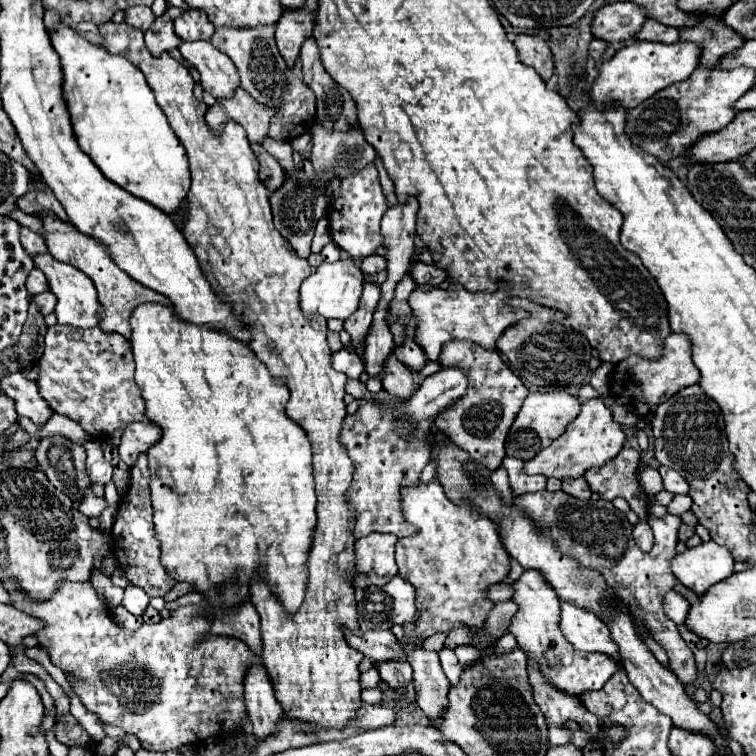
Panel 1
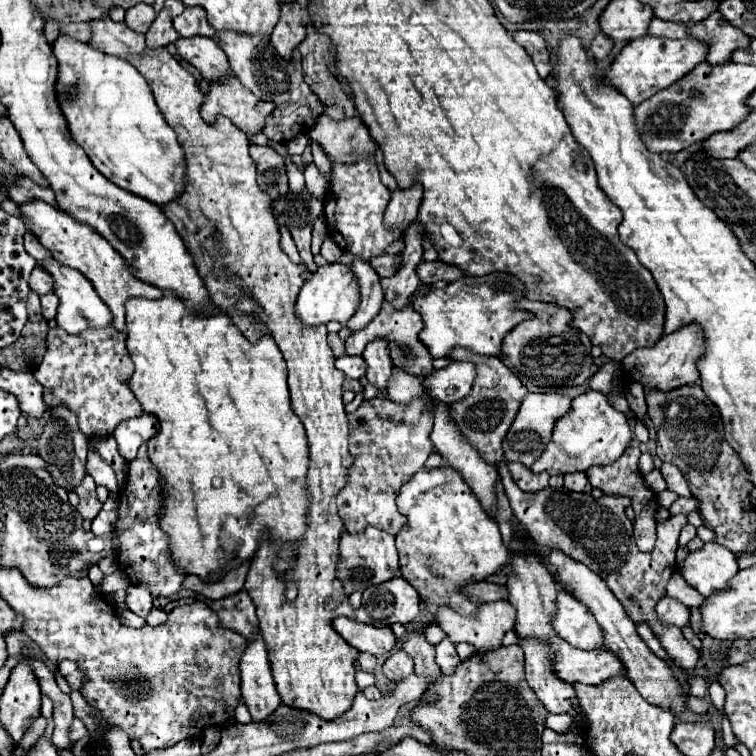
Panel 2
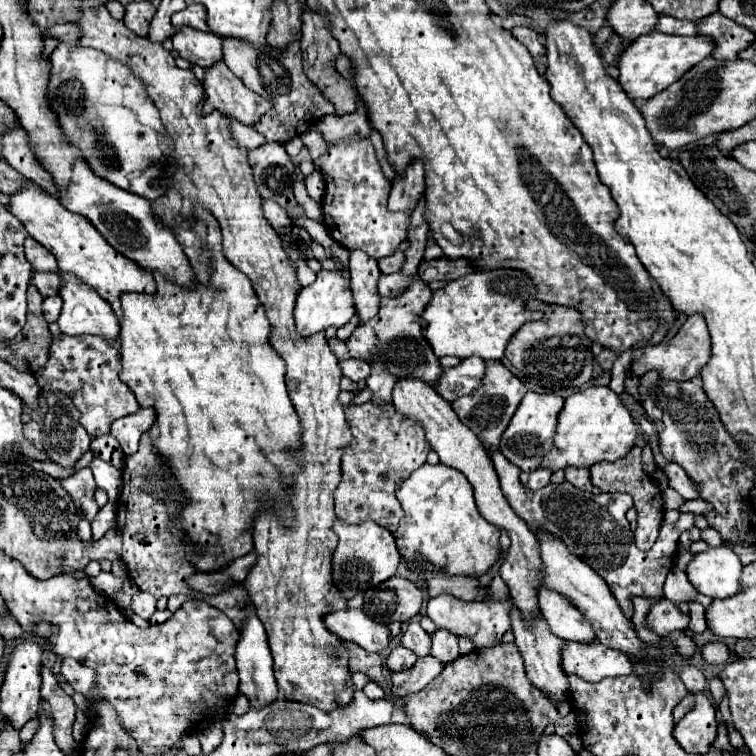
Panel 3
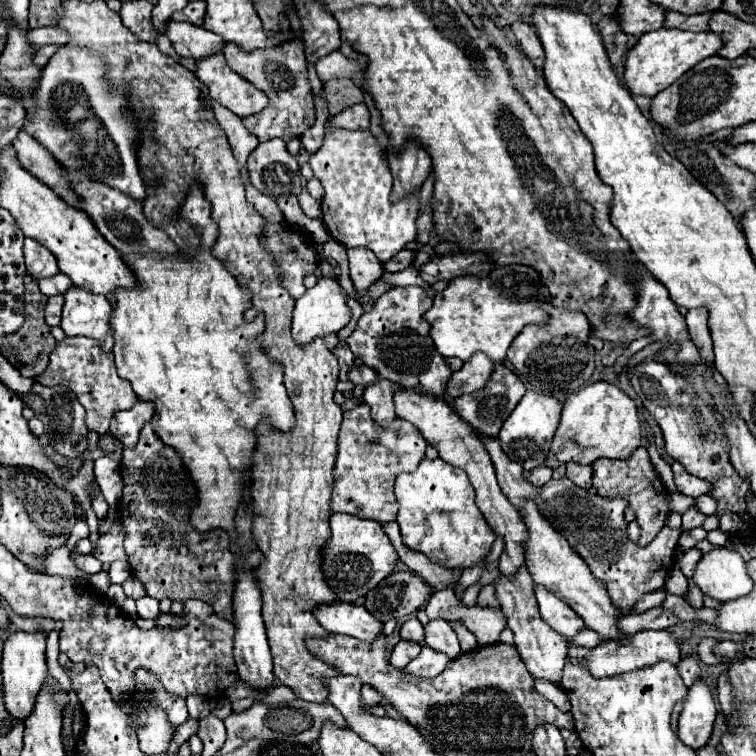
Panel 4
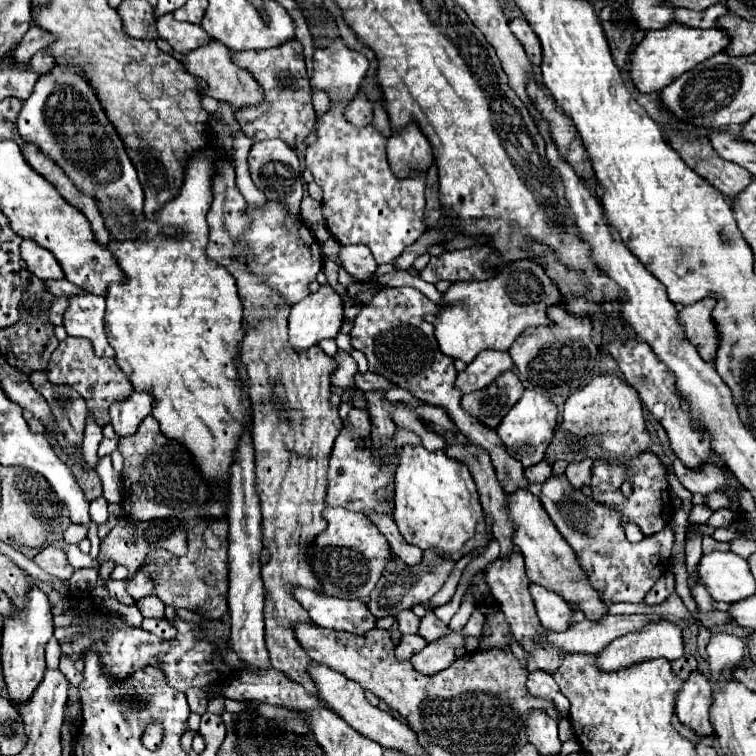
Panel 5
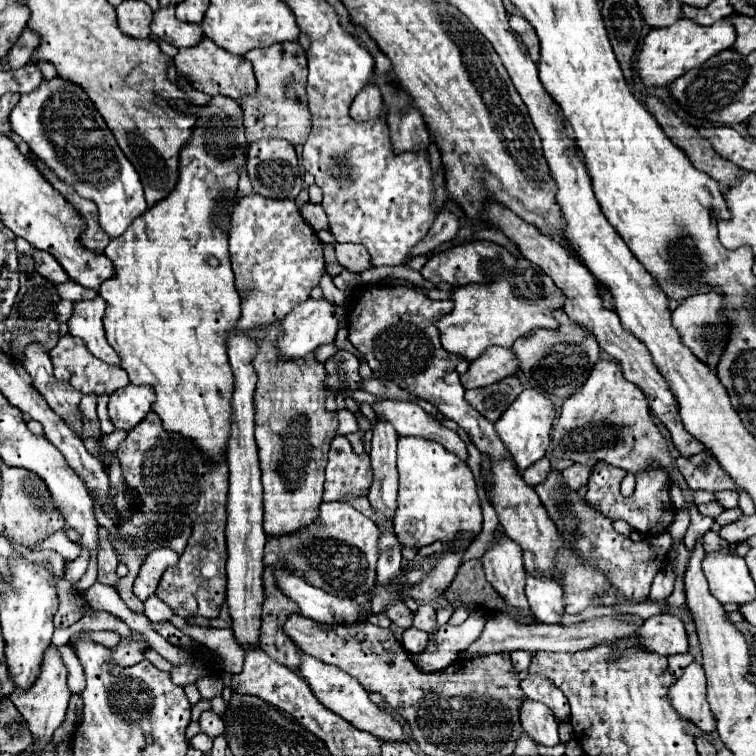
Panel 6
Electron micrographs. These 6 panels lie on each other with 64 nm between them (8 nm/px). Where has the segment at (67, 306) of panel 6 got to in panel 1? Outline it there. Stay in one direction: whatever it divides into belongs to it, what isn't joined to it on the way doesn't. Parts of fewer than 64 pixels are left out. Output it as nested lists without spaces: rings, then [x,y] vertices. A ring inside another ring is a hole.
[[[44,292],[44,294],[34,296],[34,302],[38,304],[40,312],[42,312],[44,316],[48,316],[48,314],[52,314],[52,312],[54,312],[54,306],[56,306],[56,296],[54,296],[52,292]]]

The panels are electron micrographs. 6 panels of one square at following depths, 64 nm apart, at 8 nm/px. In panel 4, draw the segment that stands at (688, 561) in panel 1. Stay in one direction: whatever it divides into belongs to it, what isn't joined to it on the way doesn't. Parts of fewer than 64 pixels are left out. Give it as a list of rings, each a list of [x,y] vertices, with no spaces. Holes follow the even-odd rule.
[[[714,548],[702,554],[696,564],[694,582],[700,590],[720,602],[730,602],[752,592],[752,578],[748,576],[746,562],[730,548]]]

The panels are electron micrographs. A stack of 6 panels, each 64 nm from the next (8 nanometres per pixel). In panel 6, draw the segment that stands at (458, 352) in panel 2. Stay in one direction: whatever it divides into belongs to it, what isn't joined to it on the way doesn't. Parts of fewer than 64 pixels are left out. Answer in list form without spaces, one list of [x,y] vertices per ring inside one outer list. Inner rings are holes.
[[[508,376],[490,386],[466,390],[466,400],[490,422],[496,422],[522,390],[524,386],[520,384],[520,380],[516,376]]]

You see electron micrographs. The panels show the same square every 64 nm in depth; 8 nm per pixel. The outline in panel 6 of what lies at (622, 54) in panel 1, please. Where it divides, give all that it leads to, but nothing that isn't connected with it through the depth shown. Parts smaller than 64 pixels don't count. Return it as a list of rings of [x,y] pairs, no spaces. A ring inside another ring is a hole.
[[[680,18],[672,26],[654,28],[638,54],[638,74],[646,86],[666,86],[672,84],[676,78],[686,74],[688,70],[704,64],[708,58],[716,56],[722,50],[734,46],[736,32],[732,28],[730,18],[722,18],[712,26],[700,26],[690,18]]]

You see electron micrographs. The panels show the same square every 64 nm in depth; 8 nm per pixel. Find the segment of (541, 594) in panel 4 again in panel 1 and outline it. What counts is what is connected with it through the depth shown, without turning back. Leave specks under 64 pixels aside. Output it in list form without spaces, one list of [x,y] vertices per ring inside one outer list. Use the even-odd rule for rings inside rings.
[[[562,602],[562,620],[560,620],[560,630],[564,638],[576,648],[584,652],[602,652],[612,656],[614,660],[618,658],[616,644],[610,638],[608,628],[602,624],[602,620],[572,604],[572,602]]]

